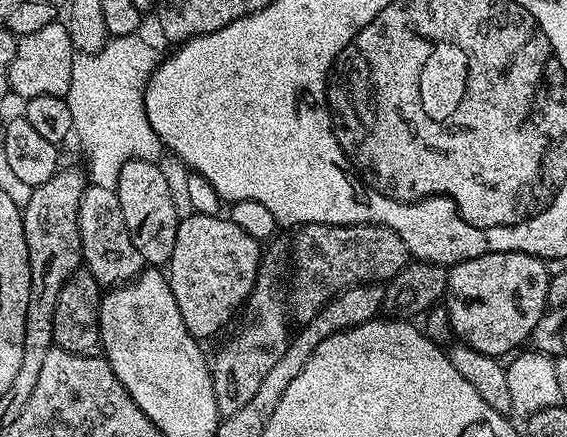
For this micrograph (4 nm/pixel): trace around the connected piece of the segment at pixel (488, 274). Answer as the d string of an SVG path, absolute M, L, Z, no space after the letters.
M489 251L486 255L472 257L471 259L464 260L462 263L453 264L448 271L448 285L446 286L446 294L444 296L444 306L448 314L450 314L452 329L454 330L455 336L457 336L461 342L465 343L467 347L476 349L485 355L506 357L511 353L517 352L519 348L521 348L523 344L529 340L532 329L536 329L536 321L540 321L540 317L546 314L548 310L546 298L548 297L548 285L550 284L550 277L551 275L546 272L546 264L543 262L543 260L537 259L537 257L534 255L520 253L519 251Z

